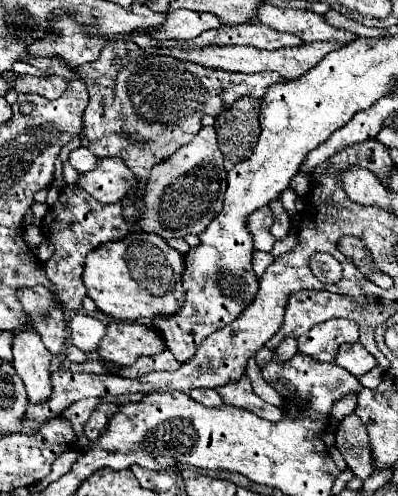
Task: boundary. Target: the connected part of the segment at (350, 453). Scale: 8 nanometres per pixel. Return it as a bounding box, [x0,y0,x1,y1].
[336,413,372,479]

